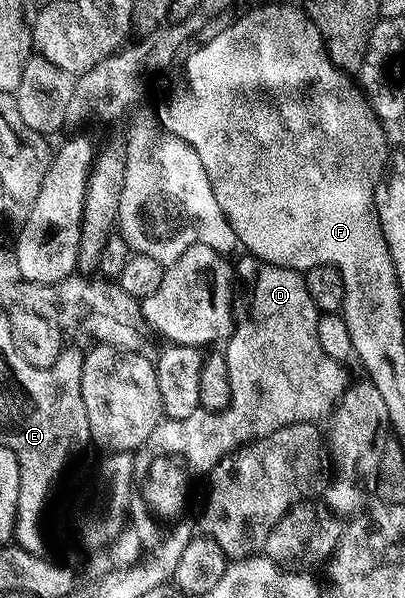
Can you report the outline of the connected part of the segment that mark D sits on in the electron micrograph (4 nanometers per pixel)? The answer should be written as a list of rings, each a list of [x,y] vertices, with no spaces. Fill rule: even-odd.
[[[245,257],[236,263],[236,275],[239,280],[246,279],[246,288],[241,288],[240,302],[236,307],[236,314],[234,316],[234,326],[225,340],[226,351],[224,350],[224,358],[226,360],[226,376],[230,382],[230,404],[220,412],[197,410],[193,411],[188,417],[183,419],[167,419],[163,418],[158,425],[158,435],[174,435],[174,431],[178,431],[178,443],[174,443],[174,451],[178,451],[178,459],[170,459],[170,463],[174,467],[178,467],[180,473],[188,473],[188,477],[192,481],[188,483],[197,484],[199,481],[205,480],[207,476],[213,472],[214,468],[227,458],[231,453],[238,450],[240,447],[246,446],[248,443],[254,442],[255,439],[263,439],[265,435],[276,433],[285,427],[293,427],[295,425],[306,425],[311,421],[309,419],[318,419],[321,417],[329,416],[332,407],[331,405],[337,404],[338,400],[346,394],[348,390],[348,382],[346,383],[346,371],[342,368],[343,364],[339,360],[325,355],[321,349],[313,349],[310,351],[310,343],[317,340],[318,337],[318,320],[320,312],[318,307],[308,297],[308,289],[306,288],[306,280],[299,272],[293,271],[290,267],[271,267],[263,265],[259,260],[253,257]]]

